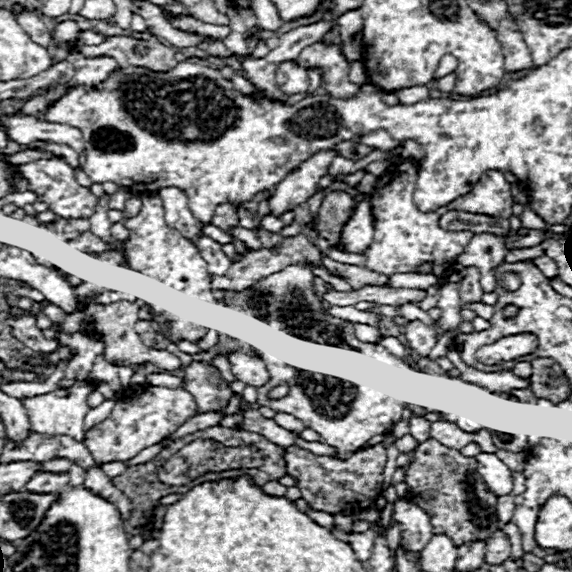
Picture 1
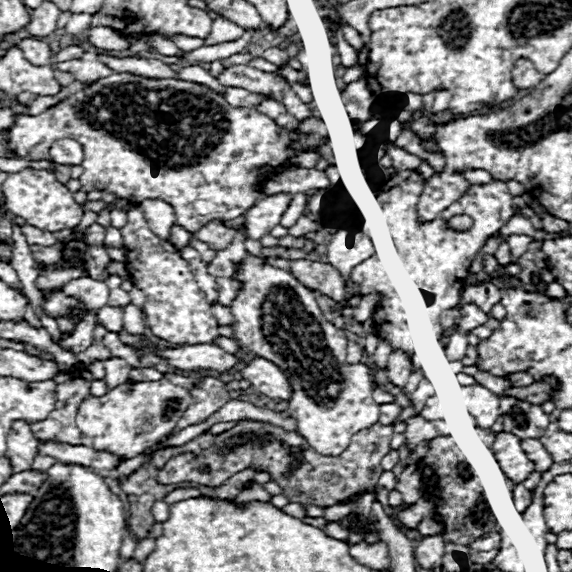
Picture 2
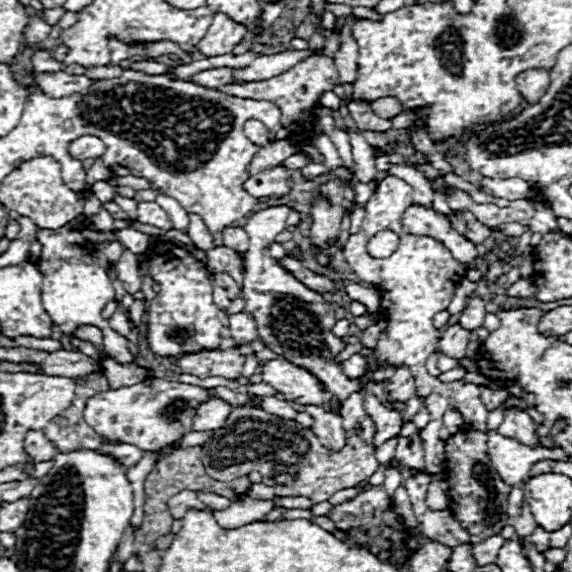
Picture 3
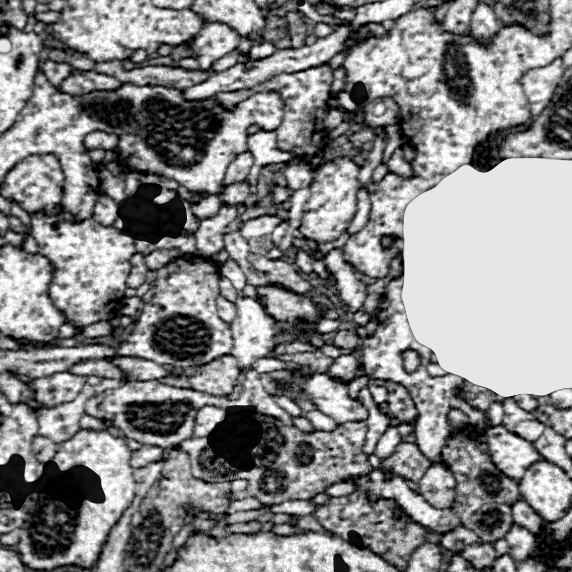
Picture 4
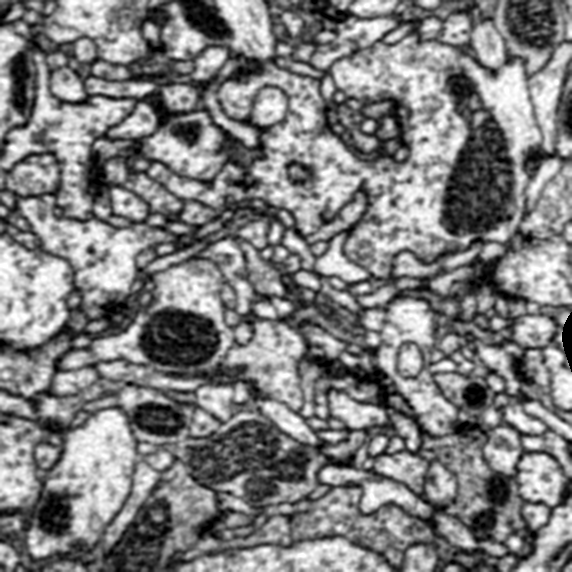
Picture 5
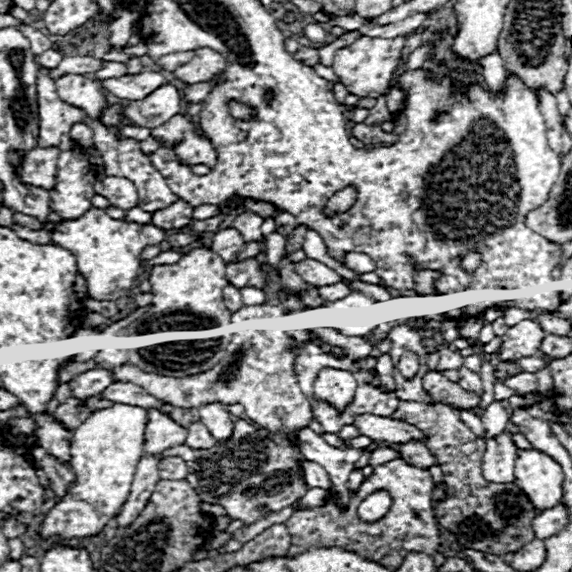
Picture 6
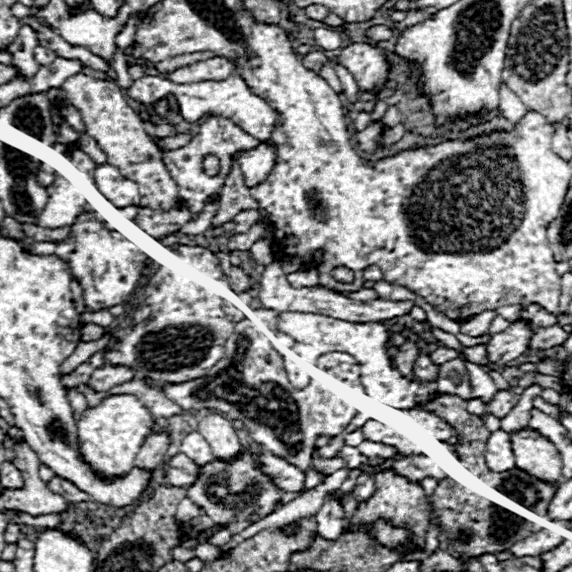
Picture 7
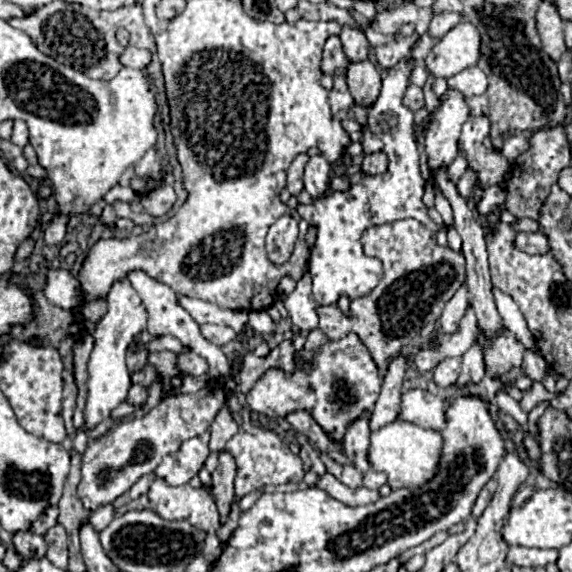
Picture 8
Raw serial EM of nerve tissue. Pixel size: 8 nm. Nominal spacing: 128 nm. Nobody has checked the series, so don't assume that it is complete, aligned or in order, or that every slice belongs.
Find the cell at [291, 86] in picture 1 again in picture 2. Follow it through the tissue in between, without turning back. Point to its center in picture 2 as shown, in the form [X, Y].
[240, 76]

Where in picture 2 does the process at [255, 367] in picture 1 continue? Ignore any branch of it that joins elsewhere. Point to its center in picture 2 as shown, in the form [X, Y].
[267, 378]

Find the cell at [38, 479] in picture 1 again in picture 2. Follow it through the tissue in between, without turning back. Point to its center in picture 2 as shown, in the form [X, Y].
[26, 482]

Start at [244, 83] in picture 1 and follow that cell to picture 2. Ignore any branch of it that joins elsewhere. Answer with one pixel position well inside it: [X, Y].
[196, 73]

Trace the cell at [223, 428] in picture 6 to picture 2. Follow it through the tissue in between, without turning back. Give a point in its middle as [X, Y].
[188, 358]

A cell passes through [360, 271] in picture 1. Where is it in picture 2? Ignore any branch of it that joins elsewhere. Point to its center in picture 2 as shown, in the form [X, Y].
[322, 277]

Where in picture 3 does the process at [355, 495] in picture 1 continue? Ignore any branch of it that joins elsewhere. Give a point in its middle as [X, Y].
[291, 459]

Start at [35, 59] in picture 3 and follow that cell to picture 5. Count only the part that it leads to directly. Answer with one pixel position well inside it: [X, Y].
[65, 84]

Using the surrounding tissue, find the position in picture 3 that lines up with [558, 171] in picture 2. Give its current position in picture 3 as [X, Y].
[553, 173]

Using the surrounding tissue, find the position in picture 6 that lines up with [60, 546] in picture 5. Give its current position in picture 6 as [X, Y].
[60, 548]

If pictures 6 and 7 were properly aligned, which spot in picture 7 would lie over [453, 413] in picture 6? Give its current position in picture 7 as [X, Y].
[456, 402]

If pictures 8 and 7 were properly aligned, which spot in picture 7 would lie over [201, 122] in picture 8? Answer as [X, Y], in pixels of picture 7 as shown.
[450, 192]

